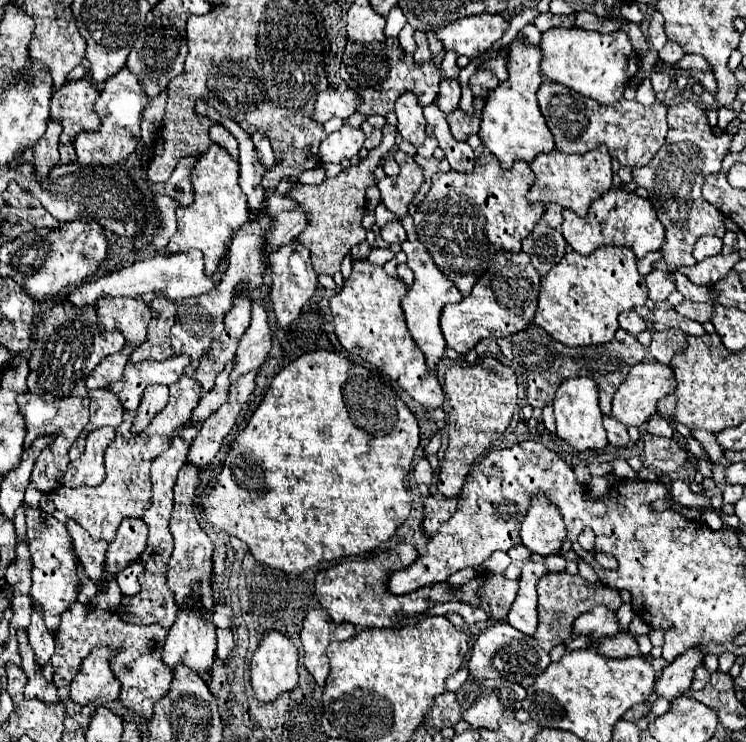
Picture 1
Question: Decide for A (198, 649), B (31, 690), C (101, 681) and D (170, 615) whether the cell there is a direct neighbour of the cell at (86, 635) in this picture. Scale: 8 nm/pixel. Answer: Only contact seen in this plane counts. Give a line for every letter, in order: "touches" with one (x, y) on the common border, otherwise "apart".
A: touches (162, 653)
B: touches (52, 675)
C: touches (109, 667)
D: touches (140, 623)

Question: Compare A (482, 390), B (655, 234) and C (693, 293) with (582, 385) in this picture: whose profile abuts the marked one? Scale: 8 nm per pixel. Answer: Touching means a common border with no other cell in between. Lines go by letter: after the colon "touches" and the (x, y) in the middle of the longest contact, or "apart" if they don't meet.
A: apart
B: apart
C: apart

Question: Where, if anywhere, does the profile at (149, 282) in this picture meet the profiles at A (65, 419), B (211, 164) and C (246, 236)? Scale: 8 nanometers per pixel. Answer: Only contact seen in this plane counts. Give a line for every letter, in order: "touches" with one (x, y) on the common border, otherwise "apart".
A: touches (75, 307)
B: touches (203, 259)
C: touches (209, 290)

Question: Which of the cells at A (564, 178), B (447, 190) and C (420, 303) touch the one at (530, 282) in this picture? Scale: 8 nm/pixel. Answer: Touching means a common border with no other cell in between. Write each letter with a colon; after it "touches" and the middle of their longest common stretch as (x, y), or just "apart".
A: apart
B: touches (490, 266)
C: touches (439, 320)

